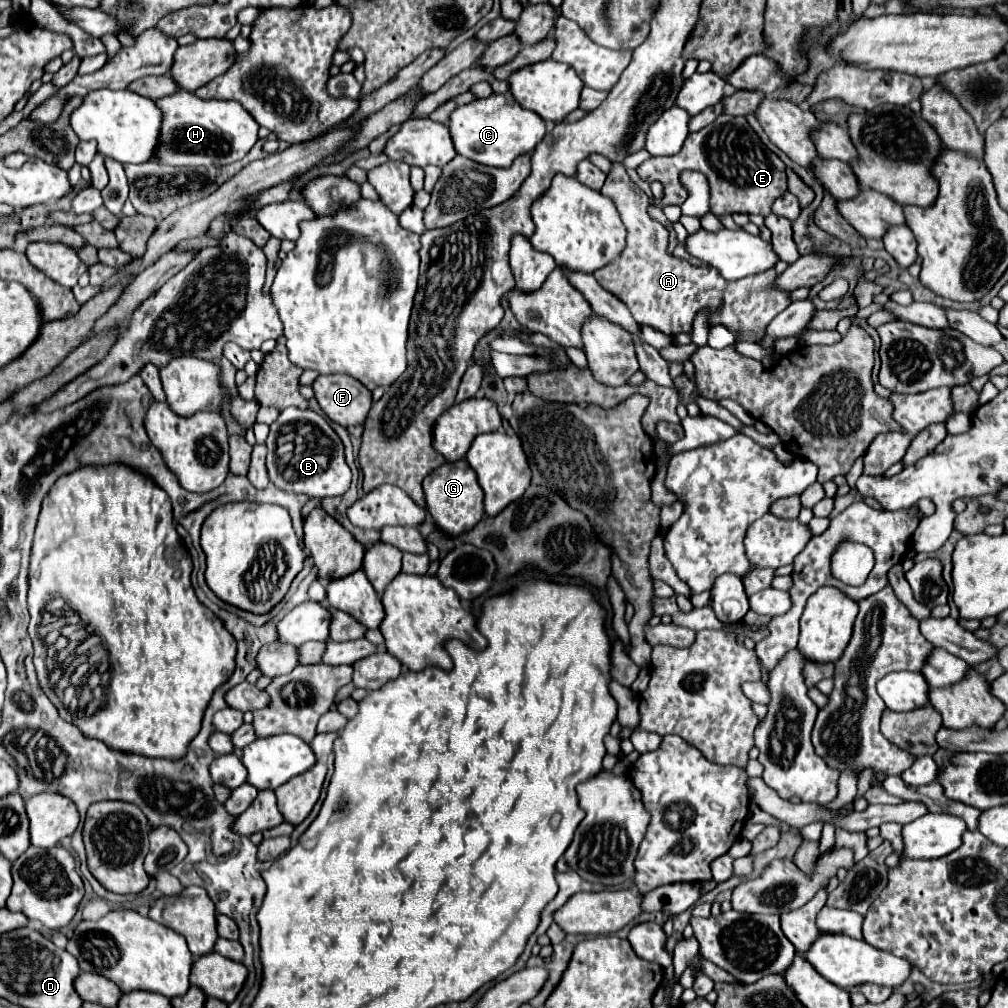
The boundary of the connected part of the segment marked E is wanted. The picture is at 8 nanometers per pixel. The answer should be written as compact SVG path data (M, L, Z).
M720 115L714 123L708 127L690 133L686 137L686 145L682 145L680 153L672 157L650 157L646 159L636 171L644 181L660 181L664 185L664 195L662 199L654 199L656 207L666 207L666 205L682 205L686 201L686 189L680 183L680 173L682 171L700 171L706 175L708 185L710 185L710 211L718 217L724 215L734 215L734 213L758 213L762 217L768 217L772 213L772 203L786 191L786 165L780 161L776 153L772 153L760 137L754 133L754 129L748 125L744 117L734 117L734 115Z

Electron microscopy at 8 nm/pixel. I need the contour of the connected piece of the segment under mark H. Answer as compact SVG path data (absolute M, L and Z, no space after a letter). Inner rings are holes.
M178 91L156 101L162 109L162 127L158 137L158 157L154 163L186 167L222 167L242 159L258 141L258 123L236 101L202 101L194 93Z

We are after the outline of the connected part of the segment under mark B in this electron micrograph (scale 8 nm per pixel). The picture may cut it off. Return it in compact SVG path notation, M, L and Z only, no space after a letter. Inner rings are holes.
M288 407L270 425L266 439L266 469L270 481L284 491L304 493L318 499L344 495L350 487L350 467L344 461L344 445L326 419L312 409Z

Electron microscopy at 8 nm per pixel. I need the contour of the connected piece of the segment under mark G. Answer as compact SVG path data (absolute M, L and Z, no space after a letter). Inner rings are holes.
M466 459L454 461L454 463L444 463L440 469L434 469L422 483L424 493L426 493L426 505L428 513L436 521L436 525L446 531L452 537L468 533L482 517L484 517L484 491L476 481L474 469L466 463Z

